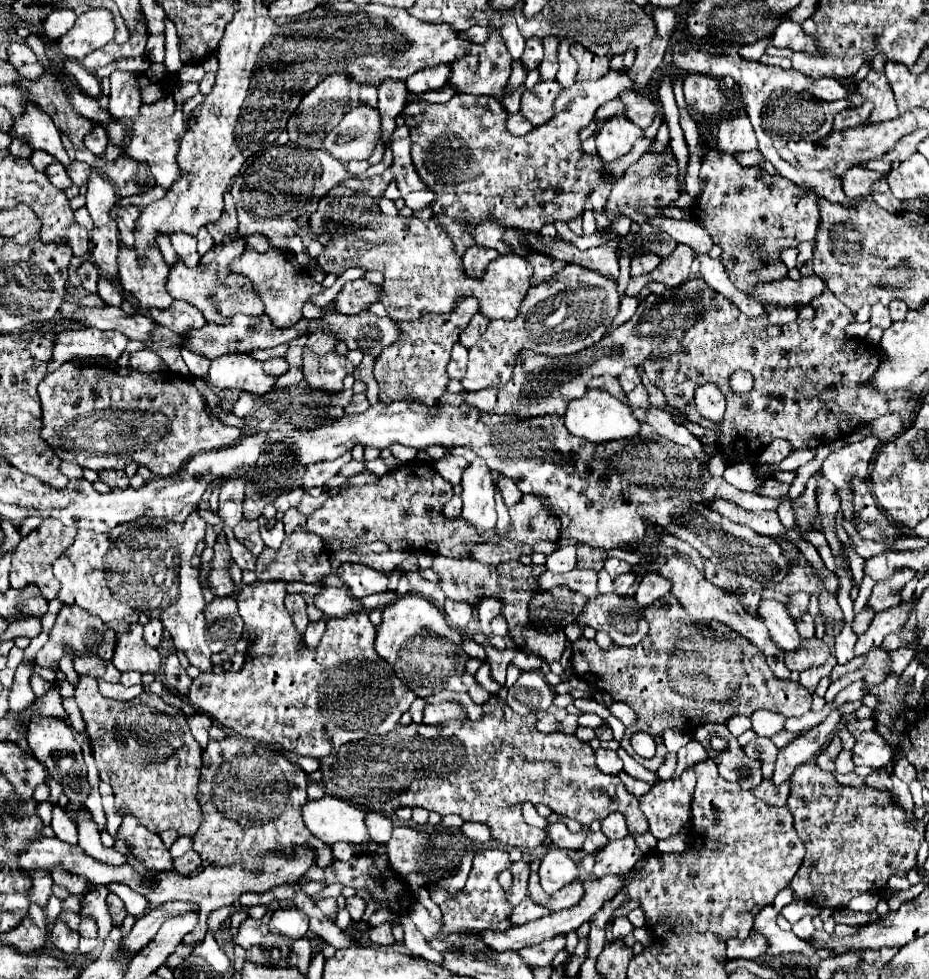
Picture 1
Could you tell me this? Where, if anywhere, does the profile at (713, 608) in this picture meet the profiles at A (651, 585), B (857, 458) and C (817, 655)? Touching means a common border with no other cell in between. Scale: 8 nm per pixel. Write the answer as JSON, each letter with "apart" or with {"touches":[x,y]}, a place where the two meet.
{"A":{"touches":[666,579]},"B":"apart","C":{"touches":[785,663]}}

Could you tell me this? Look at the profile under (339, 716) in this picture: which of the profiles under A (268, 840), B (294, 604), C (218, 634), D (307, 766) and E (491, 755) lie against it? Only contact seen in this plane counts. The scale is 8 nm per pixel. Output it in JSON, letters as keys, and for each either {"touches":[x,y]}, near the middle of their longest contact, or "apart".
{"A":{"touches":[258,742]},"B":{"touches":[290,616]},"C":{"touches":[239,615]},"D":{"touches":[301,755]},"E":{"touches":[358,740]}}

